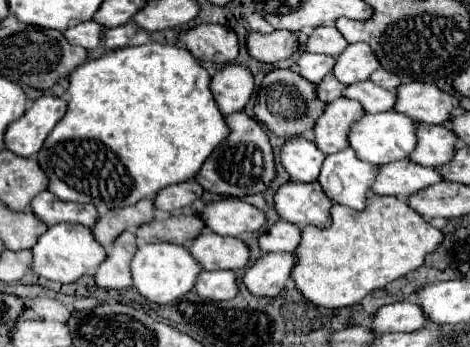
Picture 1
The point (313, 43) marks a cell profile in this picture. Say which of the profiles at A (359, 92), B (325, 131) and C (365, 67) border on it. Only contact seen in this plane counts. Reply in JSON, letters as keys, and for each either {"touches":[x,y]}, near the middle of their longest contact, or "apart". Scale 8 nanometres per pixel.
{"A":"apart","B":"apart","C":{"touches":[343,50]}}

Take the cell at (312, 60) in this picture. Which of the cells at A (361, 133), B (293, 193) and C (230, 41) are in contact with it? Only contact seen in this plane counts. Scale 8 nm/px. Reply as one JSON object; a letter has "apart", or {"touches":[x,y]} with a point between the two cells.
{"A":"apart","B":"apart","C":"apart"}

